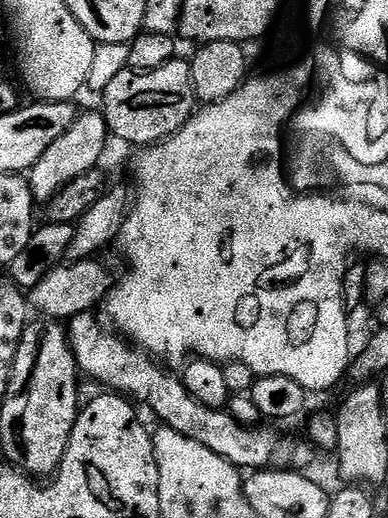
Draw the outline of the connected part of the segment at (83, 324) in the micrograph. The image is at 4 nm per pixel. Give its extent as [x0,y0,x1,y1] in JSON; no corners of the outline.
[67,311,315,473]

